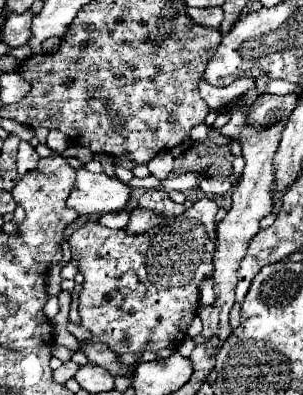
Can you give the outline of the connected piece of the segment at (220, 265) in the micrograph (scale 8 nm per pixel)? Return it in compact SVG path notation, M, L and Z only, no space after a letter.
M236 106L233 109L231 121L221 127L219 131L231 139L237 139L243 147L243 157L245 157L245 171L241 175L239 185L233 189L233 207L225 215L225 219L217 225L217 243L215 243L215 255L213 255L213 291L215 291L215 305L207 305L199 309L199 317L203 321L203 339L211 339L219 335L219 339L227 339L231 333L229 325L229 311L235 305L235 283L237 283L237 269L239 263L249 247L249 239L259 233L259 221L271 213L273 207L273 197L271 197L271 187L275 181L273 175L273 155L279 147L281 133L285 128L286 121L279 121L277 125L269 129L255 129L247 125L246 116L248 108L246 106Z

